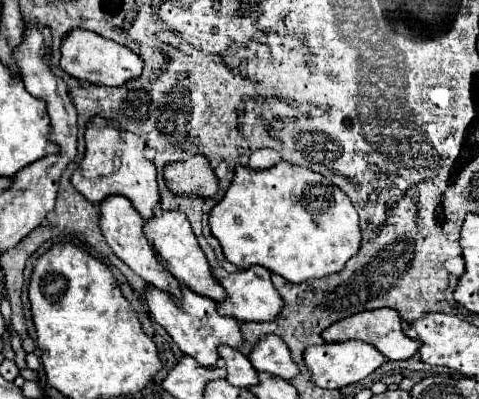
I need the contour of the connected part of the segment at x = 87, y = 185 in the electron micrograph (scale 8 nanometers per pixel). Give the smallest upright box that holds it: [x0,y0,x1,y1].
[72,118,160,220]

